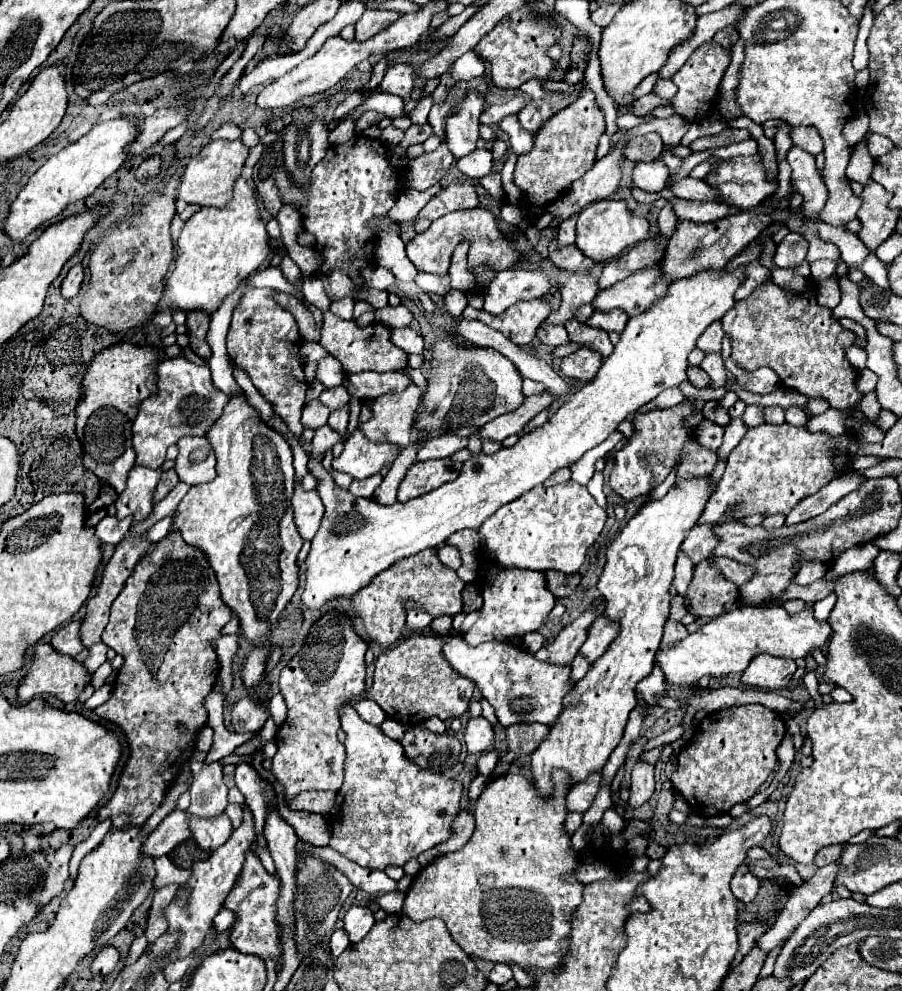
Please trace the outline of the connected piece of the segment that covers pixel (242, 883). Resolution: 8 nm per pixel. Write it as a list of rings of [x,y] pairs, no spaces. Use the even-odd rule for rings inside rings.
[[[247,850],[247,858],[243,862],[243,870],[223,902],[223,908],[235,914],[235,922],[231,926],[231,944],[235,950],[243,954],[255,954],[263,960],[275,960],[275,970],[279,972],[281,964],[281,926],[277,922],[277,898],[279,898],[281,880],[277,874],[269,874],[259,856],[253,850]]]

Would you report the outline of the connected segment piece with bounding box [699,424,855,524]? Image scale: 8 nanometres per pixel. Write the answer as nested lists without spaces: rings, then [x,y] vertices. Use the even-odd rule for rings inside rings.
[[[763,424],[757,428],[749,428],[743,440],[729,454],[725,474],[717,486],[717,492],[707,500],[707,506],[699,516],[699,524],[717,524],[723,516],[787,516],[803,498],[815,494],[835,478],[831,462],[833,456],[829,448],[839,444],[839,448],[847,452],[847,446],[853,440],[855,436],[851,434],[833,440],[827,434],[811,434],[805,426],[797,428],[791,424]]]

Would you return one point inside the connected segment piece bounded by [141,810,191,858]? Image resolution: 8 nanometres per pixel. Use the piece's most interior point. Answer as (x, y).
(173, 830)

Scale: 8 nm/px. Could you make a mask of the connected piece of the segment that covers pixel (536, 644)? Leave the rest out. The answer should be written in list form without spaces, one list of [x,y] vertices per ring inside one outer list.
[[[533,632],[526,634],[523,637],[523,642],[524,641],[525,641],[525,649],[528,652],[534,654],[543,647],[543,644],[546,641],[546,639],[538,632]]]

